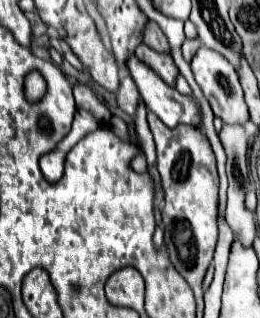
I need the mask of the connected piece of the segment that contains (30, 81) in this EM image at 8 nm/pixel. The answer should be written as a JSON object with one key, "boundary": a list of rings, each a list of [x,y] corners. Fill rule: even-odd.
{"boundary":[[[29,72],[25,78],[25,98],[35,104],[41,96],[45,96],[45,78],[39,72]]]}

